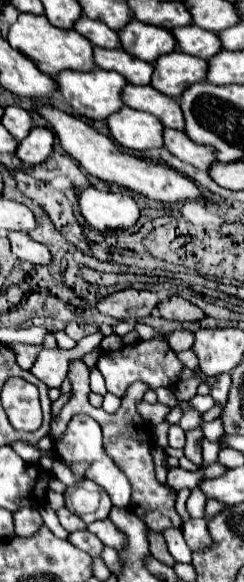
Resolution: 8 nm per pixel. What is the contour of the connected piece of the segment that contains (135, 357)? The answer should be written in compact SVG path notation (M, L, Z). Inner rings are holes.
M160 335L154 337L150 341L138 341L134 345L124 345L118 351L104 351L96 363L96 369L104 375L106 379L106 389L110 393L114 393L116 397L124 397L126 389L134 383L134 381L142 381L146 383L150 389L158 389L158 387L172 387L182 371L184 371L184 363L176 357L176 353L170 349L168 345L168 335Z

